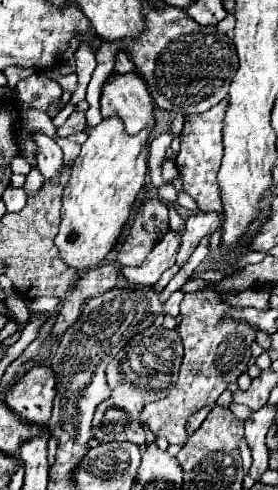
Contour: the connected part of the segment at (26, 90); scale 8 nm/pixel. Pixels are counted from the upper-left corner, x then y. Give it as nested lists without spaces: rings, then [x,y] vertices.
[[[34,72],[32,76],[28,76],[16,84],[16,92],[24,104],[46,112],[50,102],[60,98],[62,88],[54,80],[50,80],[44,72]]]

